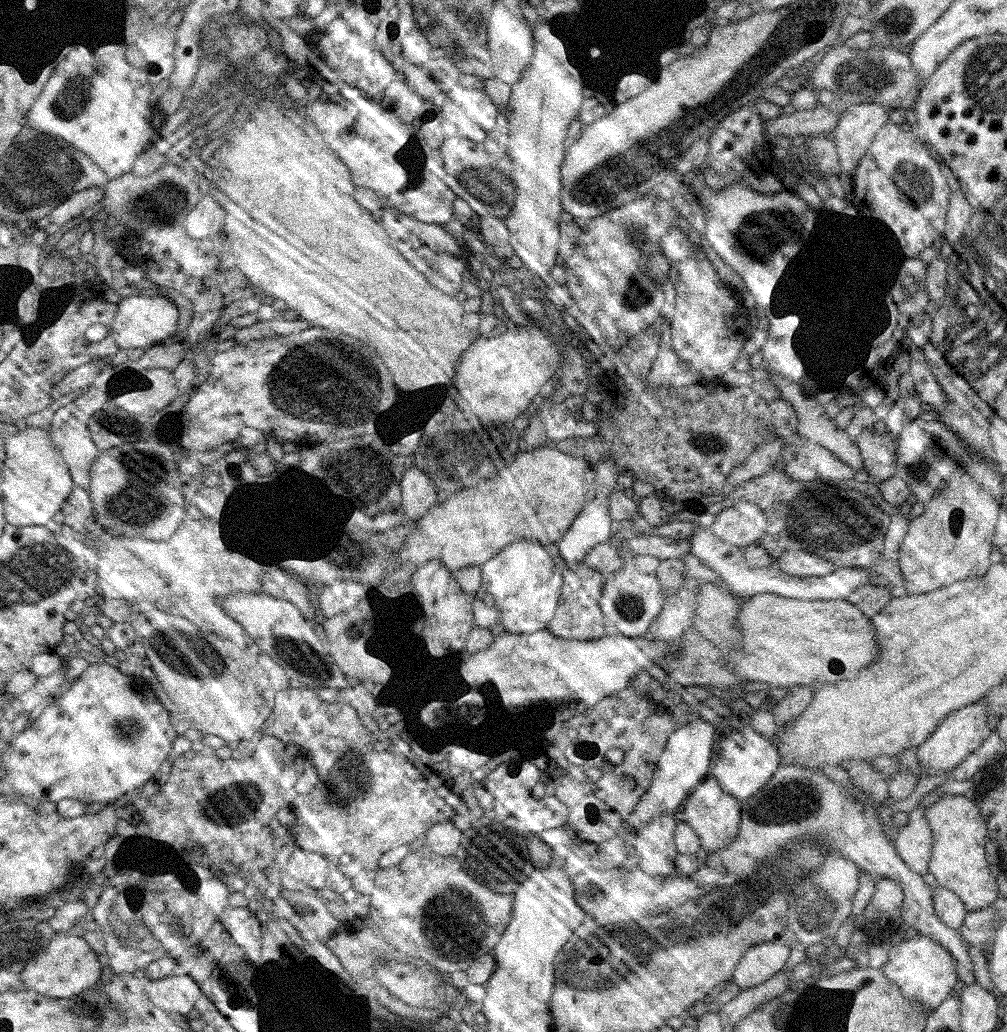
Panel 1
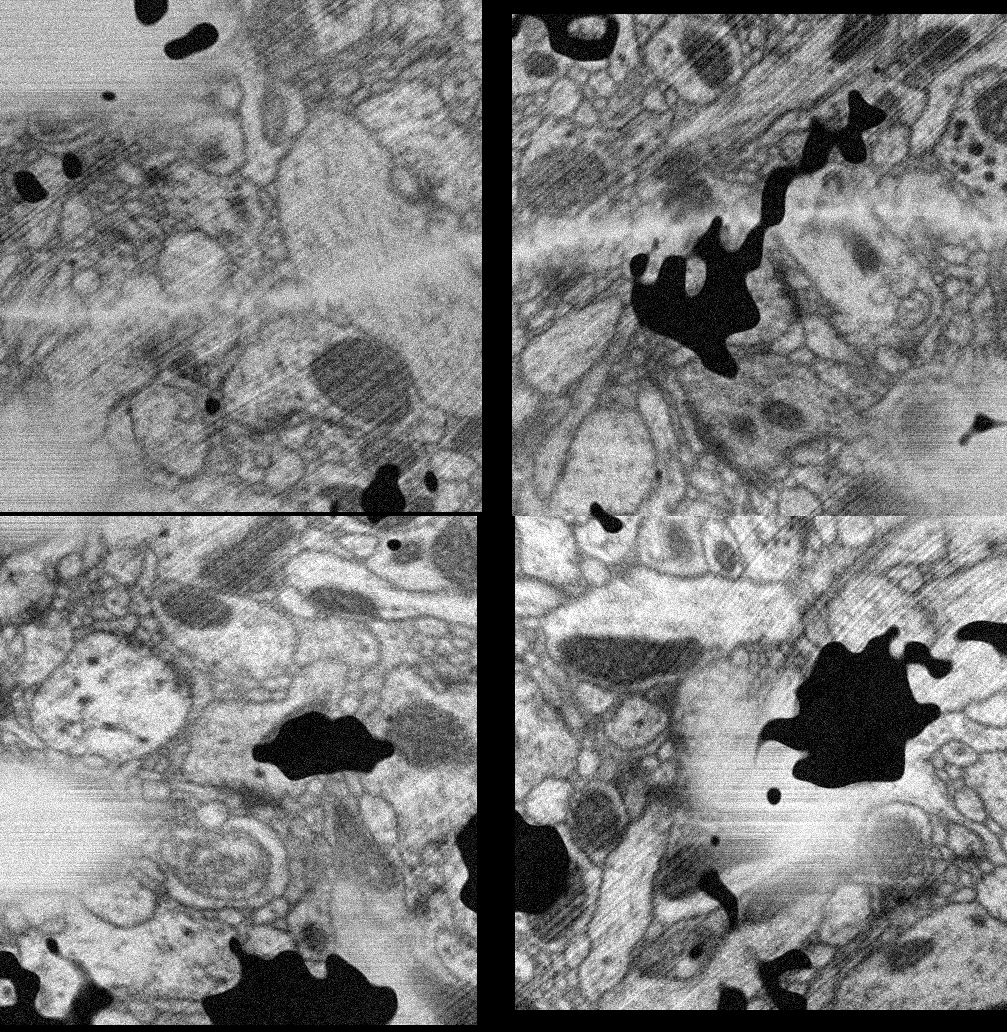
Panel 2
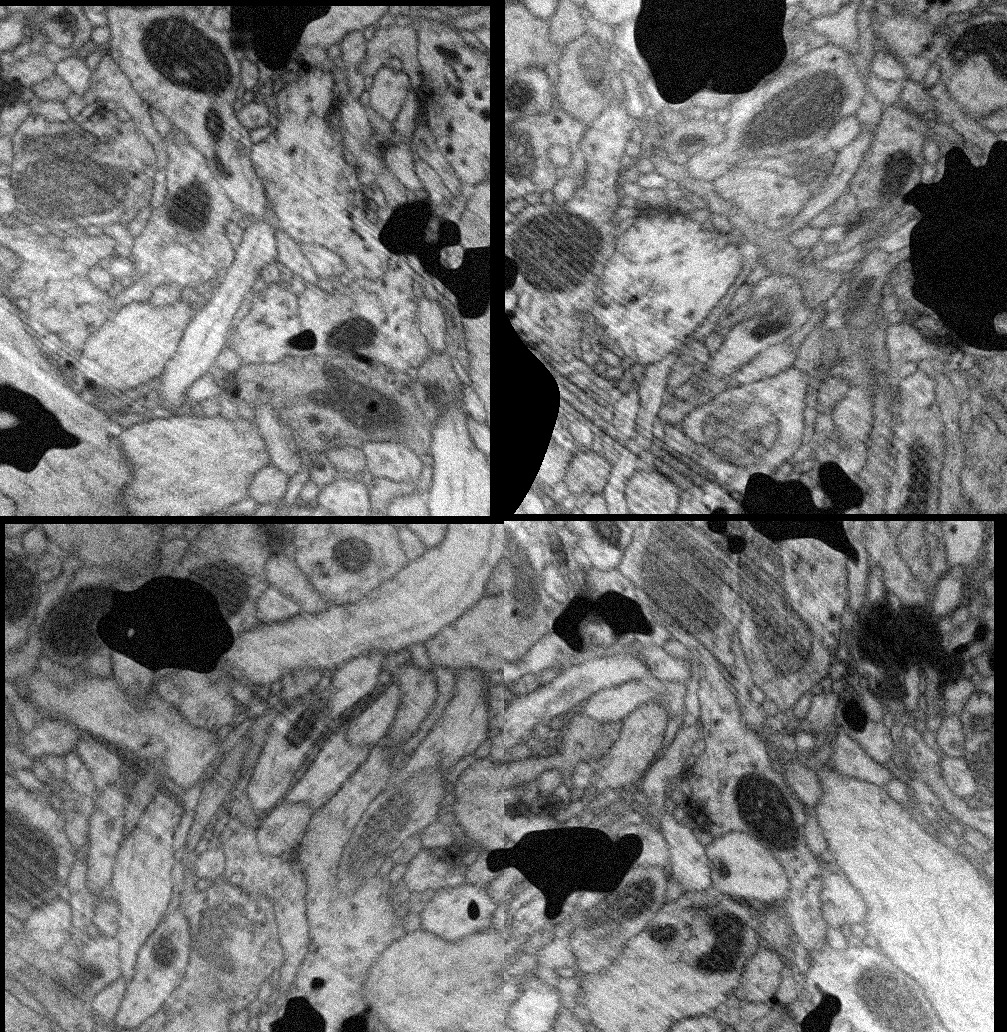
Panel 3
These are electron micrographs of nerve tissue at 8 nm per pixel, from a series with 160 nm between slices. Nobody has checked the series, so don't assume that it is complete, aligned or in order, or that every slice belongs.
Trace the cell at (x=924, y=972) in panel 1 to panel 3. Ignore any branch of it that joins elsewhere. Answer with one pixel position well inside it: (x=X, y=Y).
(x=455, y=911)

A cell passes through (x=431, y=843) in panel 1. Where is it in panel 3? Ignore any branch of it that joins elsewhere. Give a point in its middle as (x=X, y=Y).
(x=49, y=927)

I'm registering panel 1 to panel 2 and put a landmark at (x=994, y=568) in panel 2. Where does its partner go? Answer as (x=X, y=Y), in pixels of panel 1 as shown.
(x=973, y=581)

